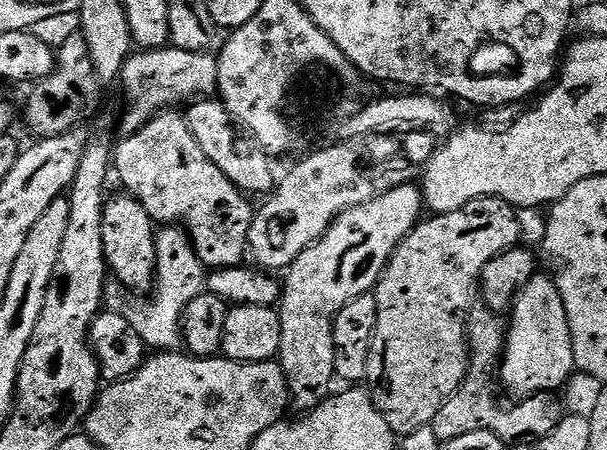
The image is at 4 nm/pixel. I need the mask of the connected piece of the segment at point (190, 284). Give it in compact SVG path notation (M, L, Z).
M165 228L158 233L157 236L157 281L151 291L150 300L146 306L133 306L130 310L127 310L127 317L129 323L131 324L131 328L135 328L135 332L139 332L139 336L145 341L146 347L152 348L154 346L154 351L157 352L173 352L178 349L182 345L181 341L181 317L183 316L183 312L187 308L187 304L191 304L191 300L195 300L195 296L199 296L203 293L207 286L207 267L201 263L199 260L199 256L193 251L193 243L190 242L188 234L185 233L184 229L181 228Z

